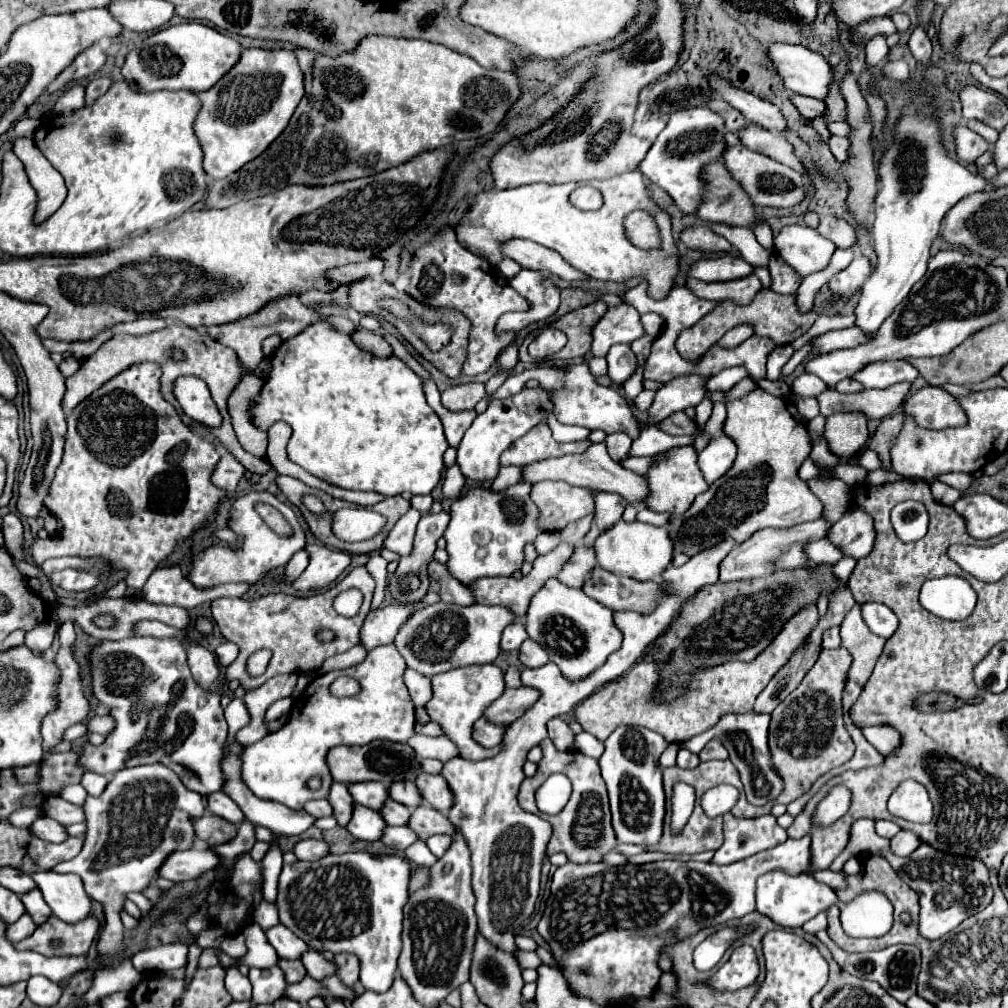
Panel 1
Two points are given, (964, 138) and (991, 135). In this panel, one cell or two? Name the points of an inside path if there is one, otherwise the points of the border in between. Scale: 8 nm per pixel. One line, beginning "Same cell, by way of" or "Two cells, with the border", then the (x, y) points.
Two cells, with the border (965, 122), (971, 131), (978, 133), (982, 140), (985, 140), (988, 146), (991, 147)

